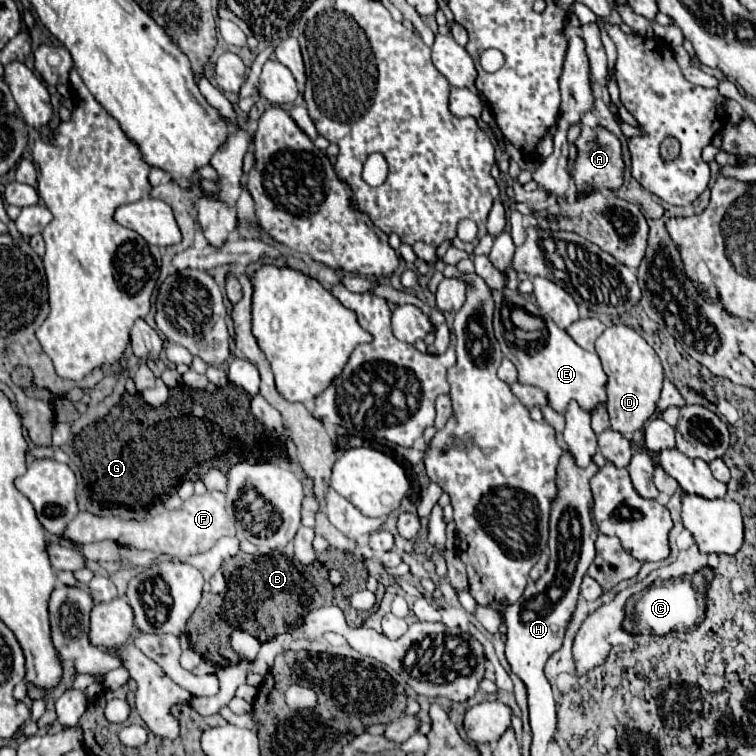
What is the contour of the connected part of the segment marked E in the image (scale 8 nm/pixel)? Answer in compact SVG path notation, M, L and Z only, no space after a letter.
M497 315L495 317L495 335L501 343L503 355L517 367L521 383L537 385L539 389L543 389L547 393L549 405L557 413L565 413L565 409L569 405L569 399L575 399L585 411L593 411L593 407L599 401L607 399L607 393L605 393L607 377L605 377L605 371L601 367L601 361L599 361L597 353L589 353L589 351L581 349L567 335L567 331L553 325L553 321L549 321L549 317L543 317L543 321L547 325L545 341L543 343L539 343L539 341L527 343L527 341L517 339L513 333L509 333L503 319Z

